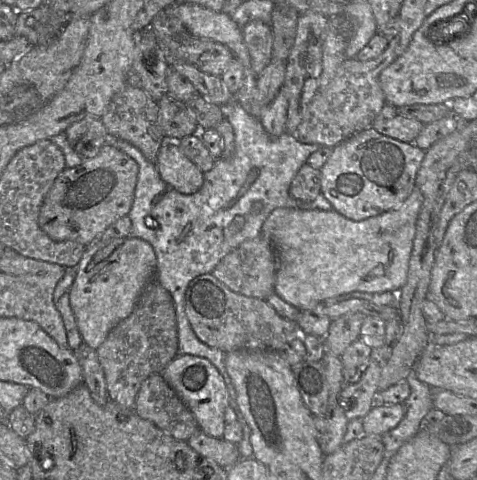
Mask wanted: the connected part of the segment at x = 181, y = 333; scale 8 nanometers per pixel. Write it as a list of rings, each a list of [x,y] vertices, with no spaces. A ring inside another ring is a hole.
[[[236,101],[220,106],[225,120],[233,127],[235,135],[236,152],[231,159],[219,158],[215,160],[214,167],[203,174],[203,185],[195,193],[182,194],[170,188],[160,177],[154,162],[145,158],[139,149],[133,145],[107,134],[107,142],[113,147],[125,153],[138,164],[138,179],[134,192],[134,200],[128,217],[131,220],[130,237],[141,238],[147,241],[154,249],[157,265],[156,279],[171,294],[175,305],[178,328],[178,355],[193,355],[209,360],[222,375],[229,392],[229,406],[237,415],[243,438],[238,444],[242,458],[252,458],[253,448],[250,443],[250,428],[238,409],[236,392],[225,365],[225,352],[201,342],[194,333],[185,313],[185,292],[189,283],[196,277],[212,273],[217,264],[231,251],[239,247],[243,242],[261,235],[263,223],[277,208],[294,208],[300,210],[334,210],[331,203],[320,193],[312,202],[296,200],[289,194],[290,185],[299,169],[307,163],[309,156],[321,146],[318,144],[303,144],[294,135],[285,133],[274,137],[269,135],[259,119],[251,116]],[[261,201],[263,210],[258,214],[251,214],[251,206],[254,202]]]

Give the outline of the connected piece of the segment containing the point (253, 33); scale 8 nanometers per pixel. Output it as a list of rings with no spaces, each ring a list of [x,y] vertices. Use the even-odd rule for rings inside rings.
[[[253,20],[242,28],[253,71],[259,75],[273,58],[273,33],[269,24]]]

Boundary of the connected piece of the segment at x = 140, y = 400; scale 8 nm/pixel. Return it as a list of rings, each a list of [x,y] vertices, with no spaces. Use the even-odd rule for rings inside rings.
[[[161,374],[143,381],[133,410],[178,440],[187,441],[200,429],[193,413]]]

